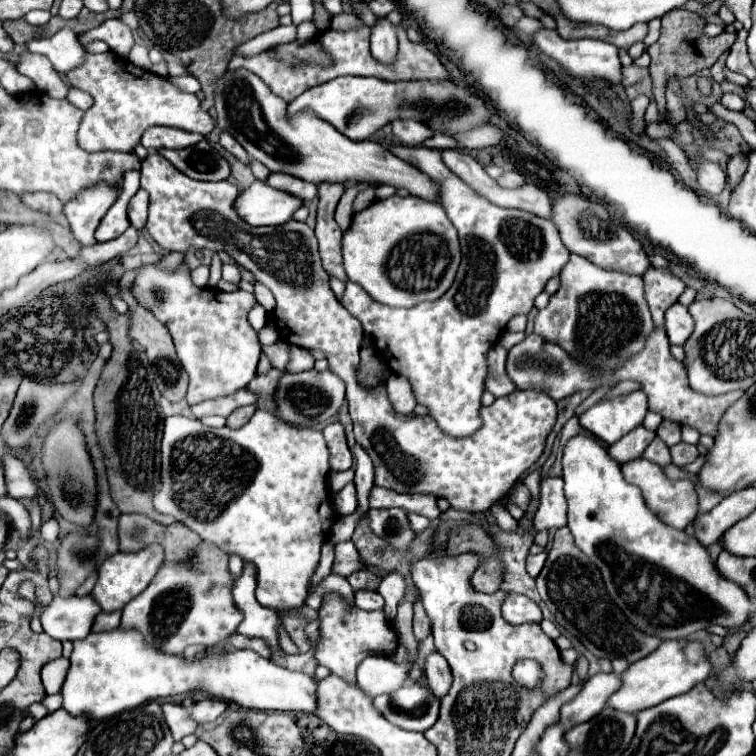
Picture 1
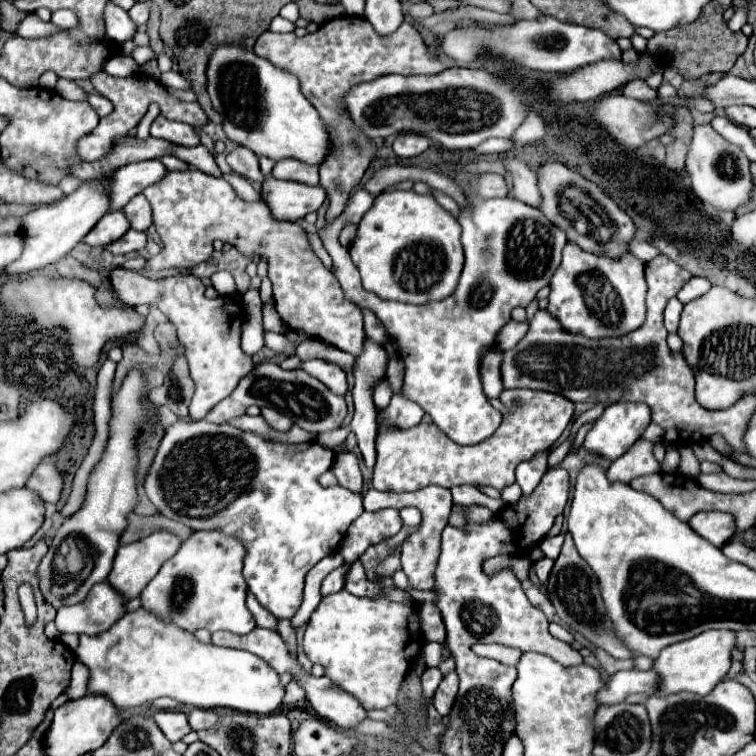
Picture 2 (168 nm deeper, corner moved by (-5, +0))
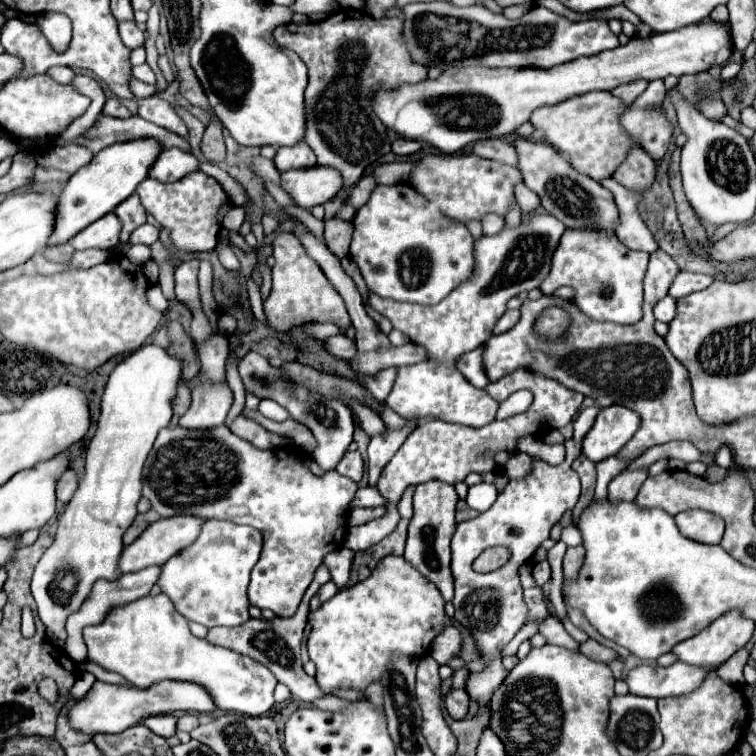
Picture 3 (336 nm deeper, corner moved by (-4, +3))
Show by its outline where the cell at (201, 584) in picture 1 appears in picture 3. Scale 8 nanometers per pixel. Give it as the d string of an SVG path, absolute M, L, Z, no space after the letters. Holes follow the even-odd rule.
M210 519L202 525L202 531L192 545L162 565L156 585L188 621L196 621L206 627L236 627L250 619L246 587L260 551L262 535L258 529L236 525L232 521Z

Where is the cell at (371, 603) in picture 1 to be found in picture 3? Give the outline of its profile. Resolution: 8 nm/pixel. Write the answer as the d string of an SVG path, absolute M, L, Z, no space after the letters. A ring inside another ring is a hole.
M340 547L334 553L328 553L324 557L324 563L328 565L328 571L332 575L332 581L342 589L348 579L350 579L350 571L352 571L352 561L354 561L354 551L350 551L348 547Z

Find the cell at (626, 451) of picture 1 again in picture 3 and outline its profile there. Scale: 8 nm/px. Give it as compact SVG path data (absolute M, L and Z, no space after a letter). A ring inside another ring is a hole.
M648 467L618 473L608 485L608 497L612 501L634 501L640 485L648 477Z

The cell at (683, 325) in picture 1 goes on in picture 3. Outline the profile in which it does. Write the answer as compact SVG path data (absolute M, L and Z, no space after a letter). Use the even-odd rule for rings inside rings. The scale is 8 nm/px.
M670 295L660 299L654 307L654 317L662 323L670 323L676 317L676 299L672 299Z

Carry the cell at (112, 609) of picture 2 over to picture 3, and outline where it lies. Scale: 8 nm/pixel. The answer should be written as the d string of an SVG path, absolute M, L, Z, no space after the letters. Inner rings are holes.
M146 567L146 569L142 569L138 573L132 573L132 575L130 573L120 575L116 581L104 581L104 579L96 581L94 587L92 587L90 597L82 603L82 607L76 613L72 613L68 617L68 623L66 623L68 637L64 649L67 655L73 659L72 661L79 663L87 657L87 647L83 640L82 629L88 627L88 625L100 625L104 621L104 615L108 615L112 611L112 607L122 607L126 603L132 603L132 601L148 595L152 585L156 583L158 575L160 575L160 567Z

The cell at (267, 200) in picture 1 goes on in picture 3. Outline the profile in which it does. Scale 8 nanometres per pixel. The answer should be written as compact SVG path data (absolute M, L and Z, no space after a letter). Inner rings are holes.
M326 167L292 169L282 173L280 187L294 199L298 207L312 209L336 197L340 191L340 173Z

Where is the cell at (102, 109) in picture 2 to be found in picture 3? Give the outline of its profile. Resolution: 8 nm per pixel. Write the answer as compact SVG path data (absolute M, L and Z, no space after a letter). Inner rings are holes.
M106 99L102 113L108 113L110 117L130 117L130 111L118 99Z

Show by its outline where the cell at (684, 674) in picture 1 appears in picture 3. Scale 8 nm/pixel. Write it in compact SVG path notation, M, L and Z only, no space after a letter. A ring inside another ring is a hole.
M738 611L734 613L726 613L722 617L718 617L716 621L712 621L712 625L708 625L706 629L702 629L698 635L690 637L688 641L682 641L680 645L676 645L676 649L672 649L672 653L688 665L700 665L700 667L714 667L720 665L724 661L728 661L740 647L744 647L754 631L754 621L744 619Z

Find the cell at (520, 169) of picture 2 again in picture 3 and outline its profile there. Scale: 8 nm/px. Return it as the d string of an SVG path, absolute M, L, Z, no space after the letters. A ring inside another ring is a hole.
M486 139L486 141L478 141L474 145L474 153L478 157L484 159L492 159L492 161L500 161L504 165L518 165L518 153L516 147L504 139Z

